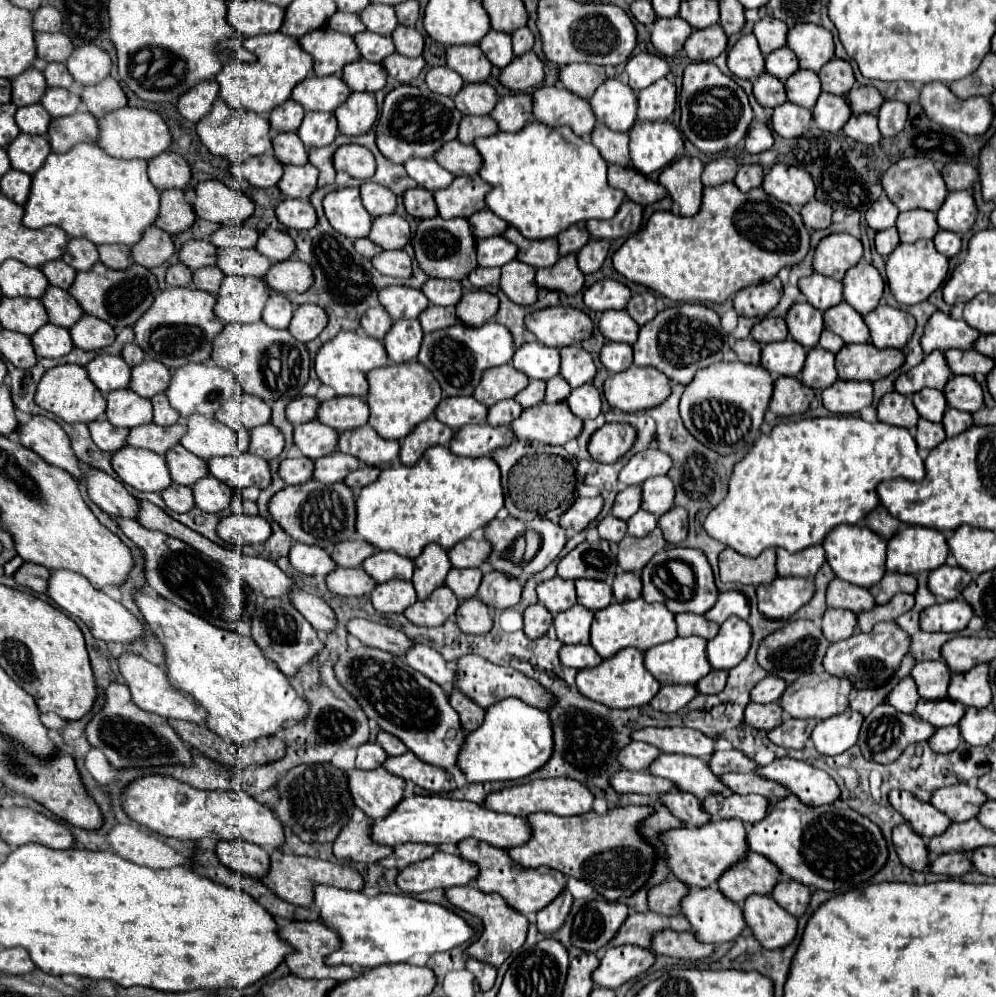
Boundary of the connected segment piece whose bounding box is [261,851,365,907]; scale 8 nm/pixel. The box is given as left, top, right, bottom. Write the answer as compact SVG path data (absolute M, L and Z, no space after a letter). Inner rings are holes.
M283 851L271 853L271 869L269 869L267 877L263 877L261 881L269 889L273 889L281 899L285 899L287 903L297 905L297 907L309 907L313 903L315 885L331 885L331 887L351 889L351 891L361 891L365 885L363 877L349 865L329 863L323 859L313 859L313 857L299 857L299 855L283 853Z

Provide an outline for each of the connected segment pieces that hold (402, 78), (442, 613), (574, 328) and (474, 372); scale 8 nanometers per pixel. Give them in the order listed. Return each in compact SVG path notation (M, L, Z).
M393 53L393 55L385 57L381 61L381 65L389 77L397 79L399 83L409 83L411 79L415 79L421 73L421 69L425 67L425 61L423 61L423 57L409 59L409 57L403 57L399 53Z
M441 585L427 599L407 607L403 615L415 625L437 627L437 625L443 625L451 615L455 615L457 607L459 607L457 597L449 591L449 587Z
M547 307L527 315L525 327L547 347L567 347L585 341L593 333L591 319L573 307Z
M489 321L481 327L467 327L463 323L455 323L447 329L427 333L421 343L421 351L417 355L419 363L423 363L433 377L439 381L443 393L447 397L455 395L471 395L479 385L479 379L485 369L505 365L513 359L513 339L507 327Z

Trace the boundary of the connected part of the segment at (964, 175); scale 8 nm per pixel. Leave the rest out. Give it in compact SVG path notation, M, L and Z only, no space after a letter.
M947 163L941 169L941 175L945 179L945 185L949 191L957 189L971 189L973 181L979 177L977 169L967 165L967 163Z

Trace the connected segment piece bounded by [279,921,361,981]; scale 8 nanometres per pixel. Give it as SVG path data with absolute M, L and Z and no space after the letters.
M303 921L303 923L289 923L285 927L279 929L279 935L295 949L295 953L291 953L285 963L287 967L291 969L293 975L297 977L307 977L307 979L325 979L325 977L331 977L331 979L337 979L337 981L349 981L353 977L359 977L361 971L355 971L353 967L329 967L325 965L325 957L331 953L331 951L337 951L339 949L339 935L335 935L335 931L331 931L331 927L323 925L323 923L315 923L315 921Z

